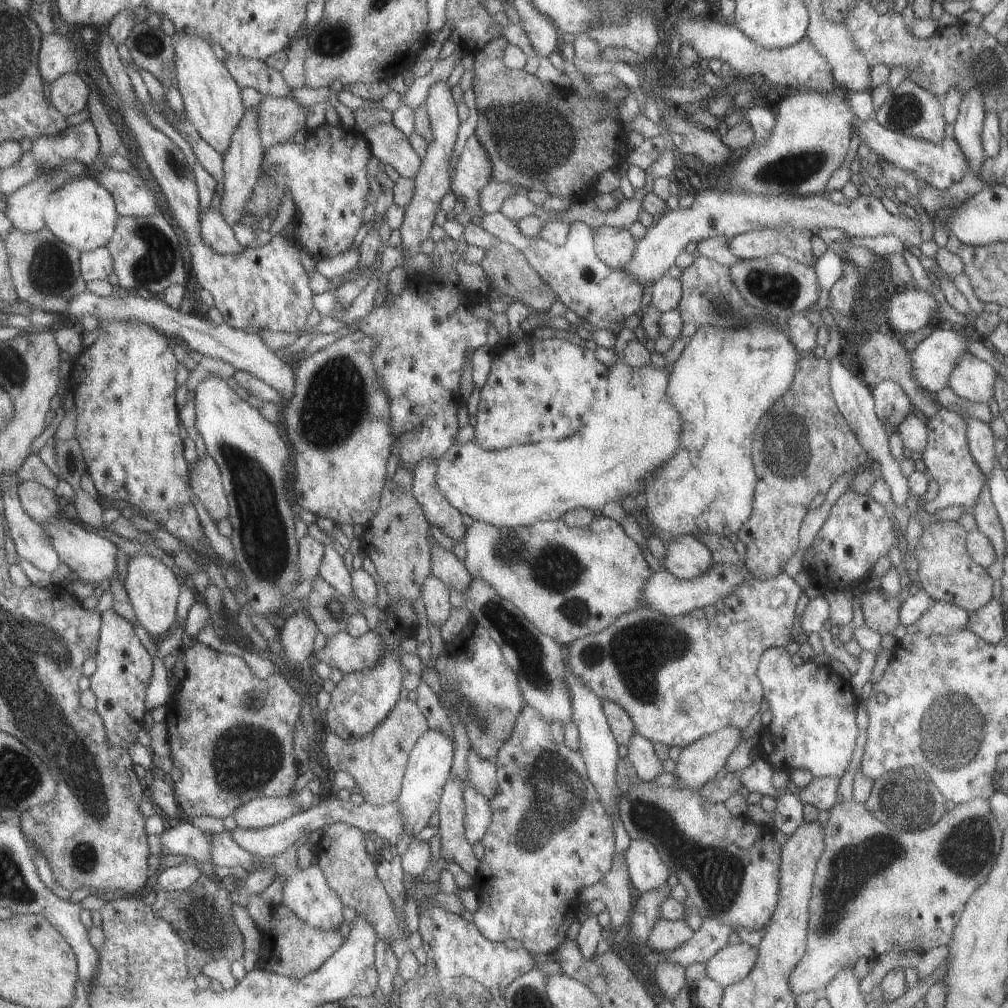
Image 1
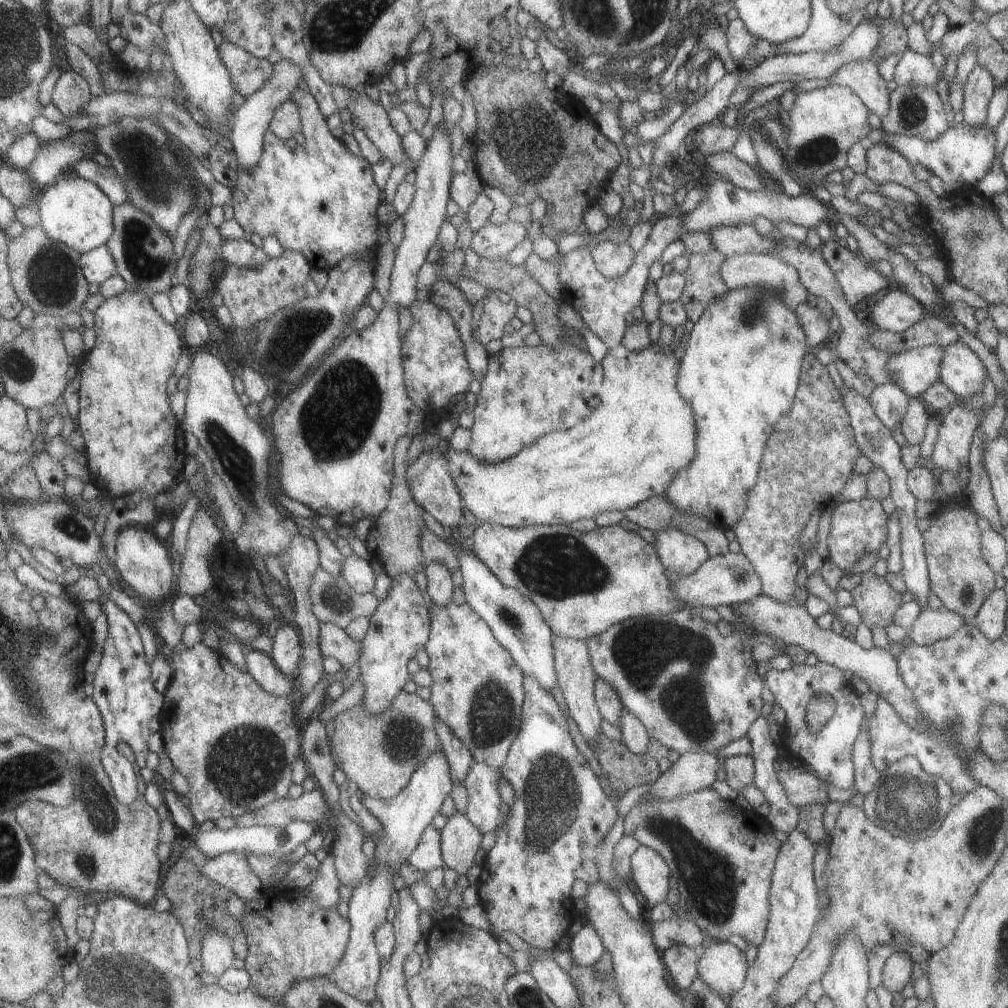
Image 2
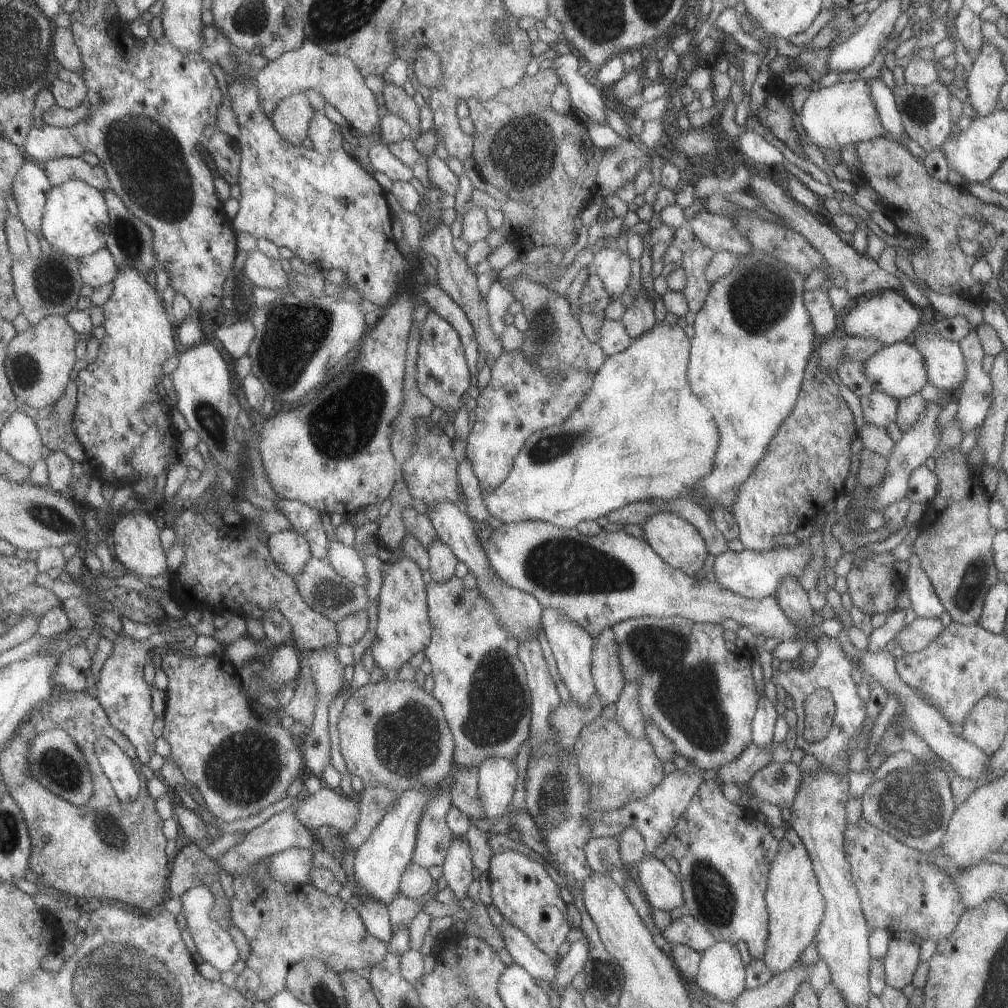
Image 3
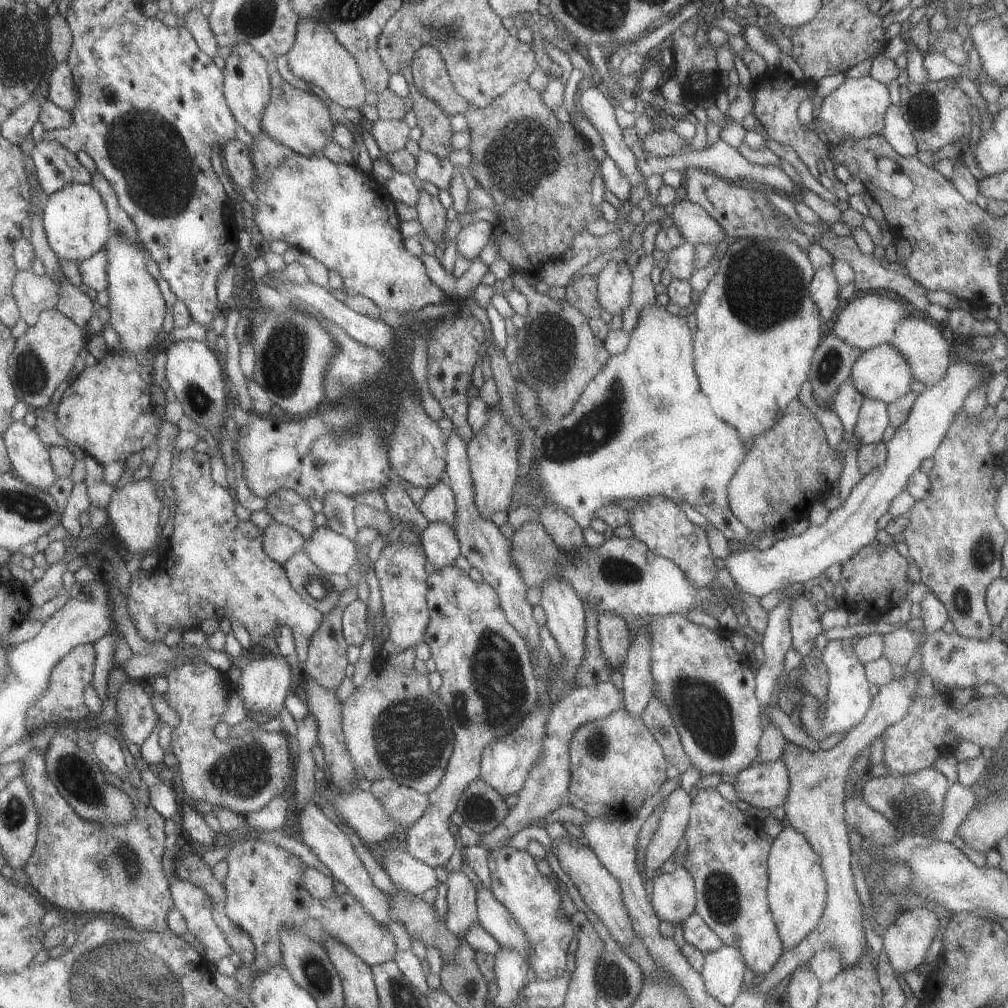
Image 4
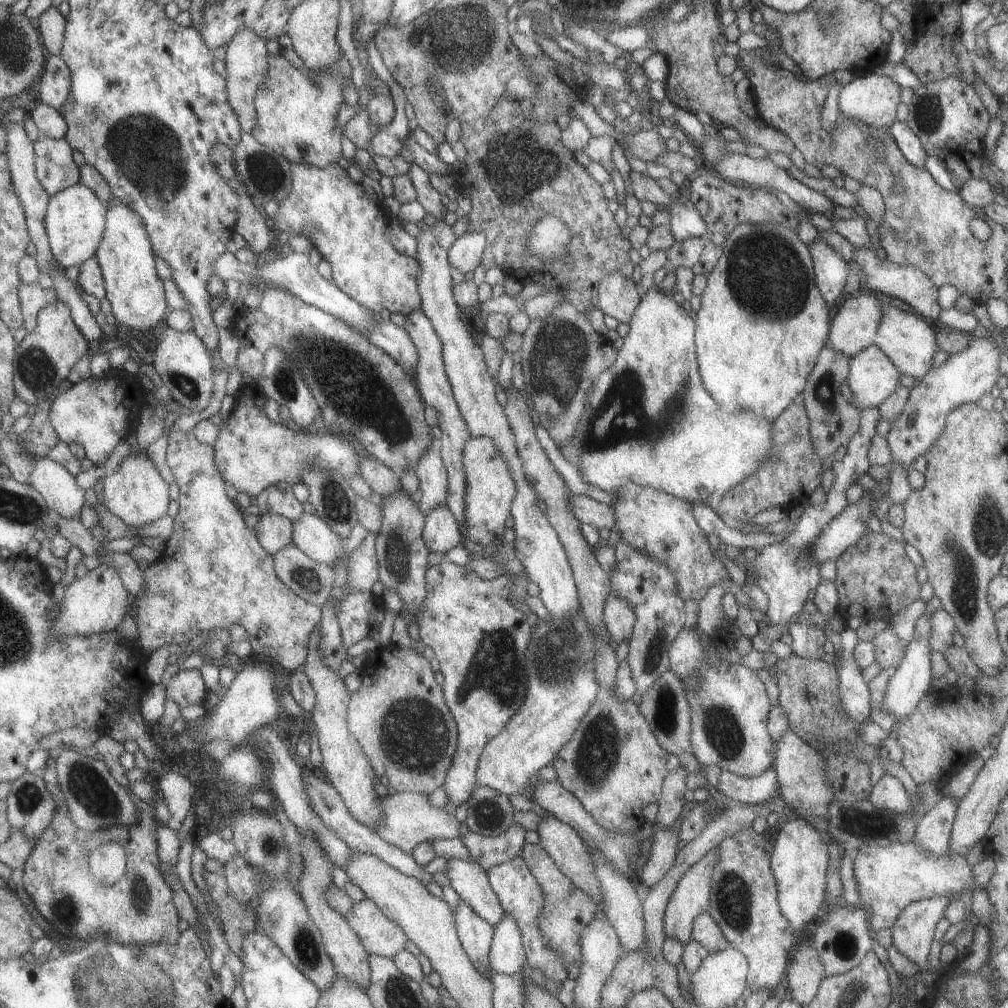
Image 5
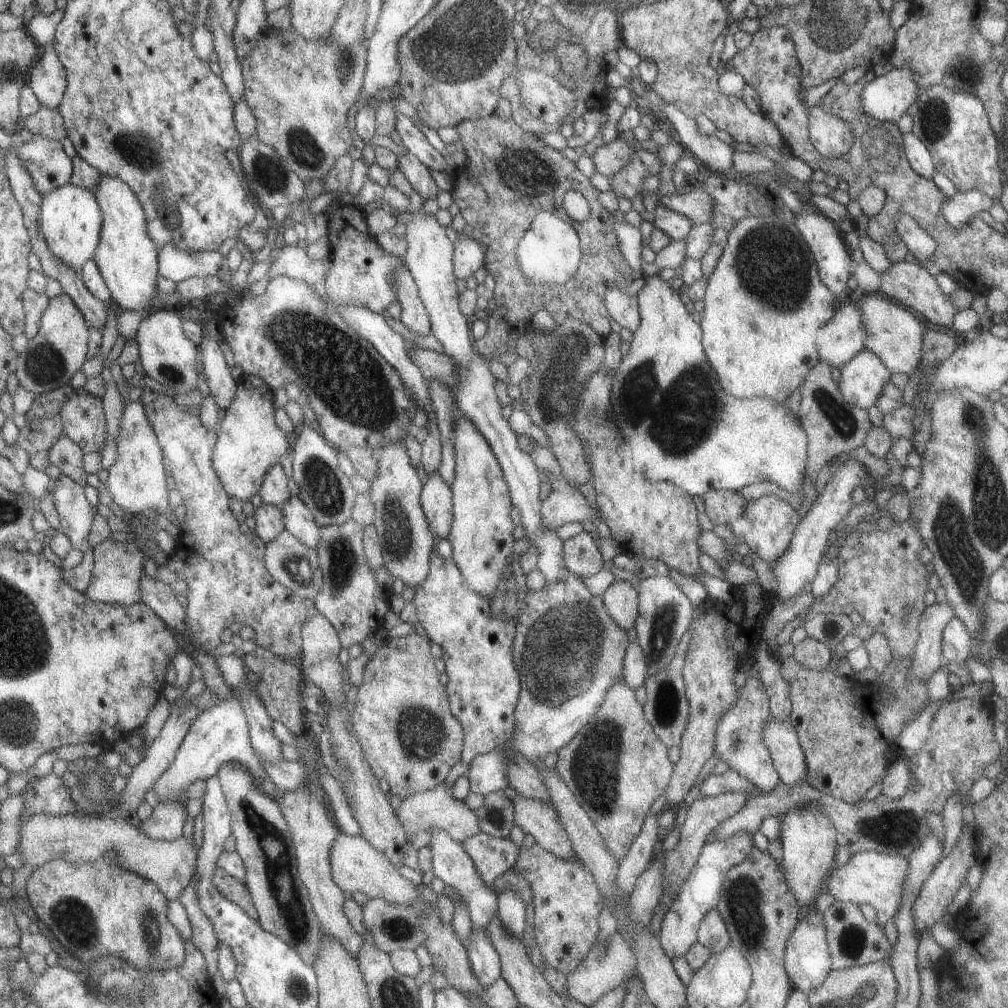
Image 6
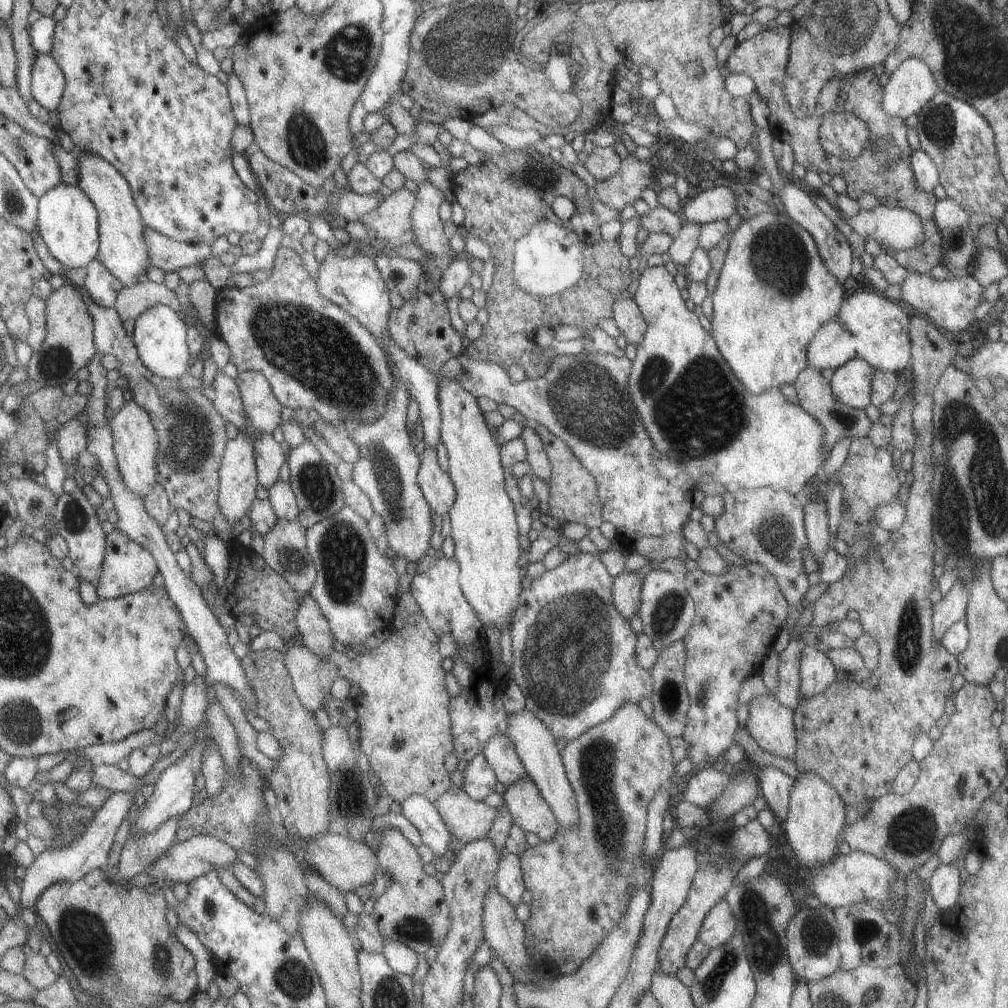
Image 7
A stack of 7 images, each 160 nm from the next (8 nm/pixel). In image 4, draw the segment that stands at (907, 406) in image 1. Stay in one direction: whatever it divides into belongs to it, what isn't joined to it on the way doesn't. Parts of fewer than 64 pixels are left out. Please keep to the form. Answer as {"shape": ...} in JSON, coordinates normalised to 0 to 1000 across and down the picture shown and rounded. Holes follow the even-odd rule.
{"shape":[[[856,395],[845,427],[850,442],[869,439],[874,436],[874,430],[882,421],[880,404],[881,401],[870,396]]]}

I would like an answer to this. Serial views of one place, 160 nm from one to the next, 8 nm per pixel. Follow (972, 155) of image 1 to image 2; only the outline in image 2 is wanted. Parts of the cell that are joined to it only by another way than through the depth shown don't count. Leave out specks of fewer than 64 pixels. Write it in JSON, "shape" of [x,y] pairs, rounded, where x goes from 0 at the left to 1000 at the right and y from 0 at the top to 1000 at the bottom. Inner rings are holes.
{"shape":[[[967,64],[954,85],[954,121],[962,126],[973,126],[978,118],[978,107],[988,86],[984,73]]]}

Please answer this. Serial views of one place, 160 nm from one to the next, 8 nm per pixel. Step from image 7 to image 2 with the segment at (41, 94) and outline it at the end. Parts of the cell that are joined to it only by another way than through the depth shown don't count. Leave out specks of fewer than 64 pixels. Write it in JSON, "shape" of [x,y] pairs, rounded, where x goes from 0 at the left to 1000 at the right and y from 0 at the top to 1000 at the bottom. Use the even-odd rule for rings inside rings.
{"shape":[[[69,68],[59,76],[54,87],[52,103],[65,116],[80,111],[92,96],[91,86],[86,79]]]}

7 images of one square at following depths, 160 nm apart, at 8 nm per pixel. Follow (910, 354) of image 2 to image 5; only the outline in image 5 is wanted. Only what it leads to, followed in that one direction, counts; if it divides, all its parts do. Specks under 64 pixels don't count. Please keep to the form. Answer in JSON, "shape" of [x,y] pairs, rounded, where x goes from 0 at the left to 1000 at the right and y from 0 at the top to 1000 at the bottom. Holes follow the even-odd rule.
{"shape":[[[868,341],[847,351],[839,373],[844,399],[850,406],[872,403],[892,383],[894,372]]]}

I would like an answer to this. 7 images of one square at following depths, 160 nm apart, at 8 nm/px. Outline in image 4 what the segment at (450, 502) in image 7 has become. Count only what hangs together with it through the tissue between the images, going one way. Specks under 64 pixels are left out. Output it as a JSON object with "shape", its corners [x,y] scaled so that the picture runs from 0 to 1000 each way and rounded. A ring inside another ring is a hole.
{"shape":[[[428,518],[424,525],[416,529],[416,538],[433,564],[449,561],[457,551],[456,535],[452,526],[442,518]]]}

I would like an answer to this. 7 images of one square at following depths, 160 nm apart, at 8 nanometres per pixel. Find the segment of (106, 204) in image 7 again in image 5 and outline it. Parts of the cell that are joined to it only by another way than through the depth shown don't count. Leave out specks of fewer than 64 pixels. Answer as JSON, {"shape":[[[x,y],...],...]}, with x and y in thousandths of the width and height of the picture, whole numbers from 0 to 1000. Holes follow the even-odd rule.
{"shape":[[[113,198],[108,204],[103,239],[96,248],[105,285],[105,296],[111,305],[116,326],[146,329],[167,313],[168,304],[163,279],[156,272],[158,257],[152,248],[143,217],[122,200]]]}

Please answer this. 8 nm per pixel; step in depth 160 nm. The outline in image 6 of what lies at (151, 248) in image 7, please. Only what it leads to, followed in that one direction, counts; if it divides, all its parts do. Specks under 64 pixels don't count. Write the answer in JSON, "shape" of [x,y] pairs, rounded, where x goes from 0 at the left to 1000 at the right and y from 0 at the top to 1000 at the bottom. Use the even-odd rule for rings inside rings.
{"shape":[[[164,243],[158,247],[158,271],[175,281],[188,275],[206,275],[217,270],[221,261],[224,262],[223,257],[215,249],[188,251],[174,243]]]}

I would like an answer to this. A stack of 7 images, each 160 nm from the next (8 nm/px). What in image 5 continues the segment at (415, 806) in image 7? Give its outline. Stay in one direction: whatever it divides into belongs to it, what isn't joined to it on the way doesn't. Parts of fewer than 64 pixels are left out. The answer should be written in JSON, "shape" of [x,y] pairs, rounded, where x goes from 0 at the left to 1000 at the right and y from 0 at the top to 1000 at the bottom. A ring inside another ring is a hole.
{"shape":[[[449,851],[444,853],[443,866],[446,878],[455,890],[459,891],[477,912],[493,921],[495,915],[503,909],[503,905],[487,880],[483,864],[472,854]]]}

